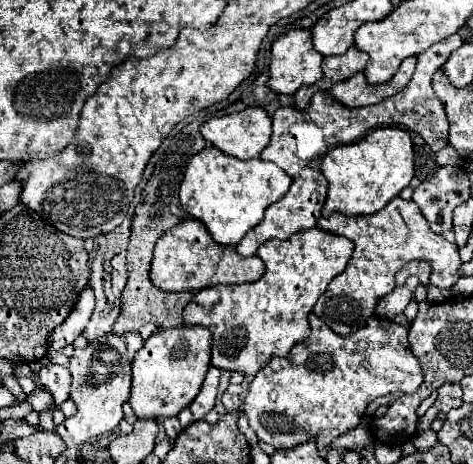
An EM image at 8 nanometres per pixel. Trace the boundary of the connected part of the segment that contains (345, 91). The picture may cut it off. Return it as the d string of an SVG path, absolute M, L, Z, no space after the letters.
M406 58L406 62L402 62L402 66L394 74L394 78L390 78L390 82L386 82L386 84L370 86L370 84L366 84L364 74L360 72L356 76L352 76L350 80L334 84L328 94L332 100L340 102L346 108L372 106L372 104L386 100L388 96L402 92L414 74L414 68L416 68L416 58Z

